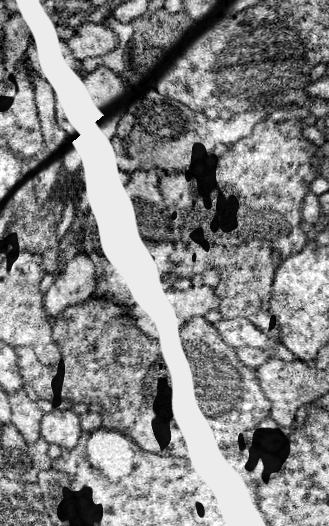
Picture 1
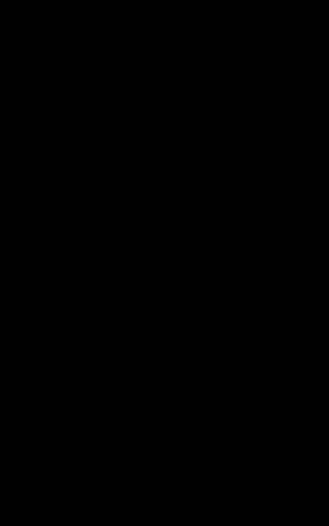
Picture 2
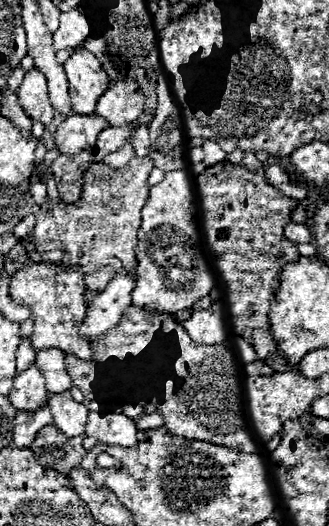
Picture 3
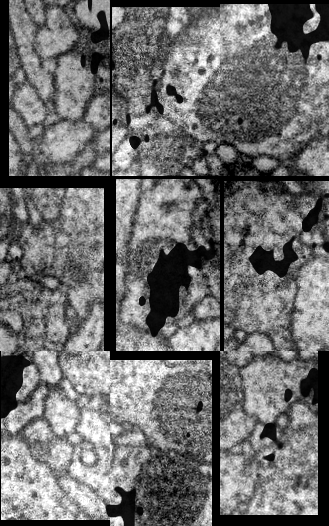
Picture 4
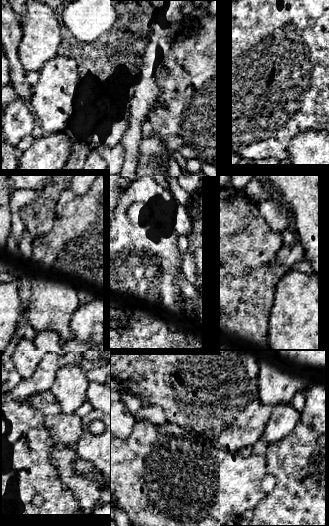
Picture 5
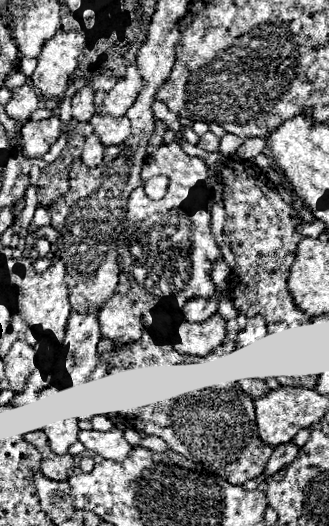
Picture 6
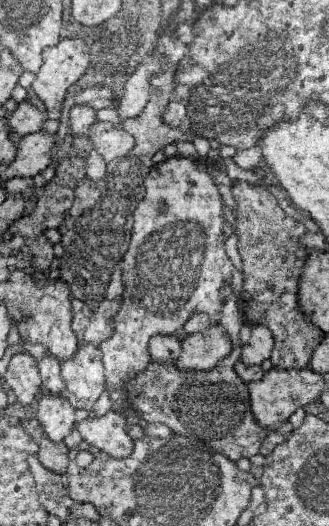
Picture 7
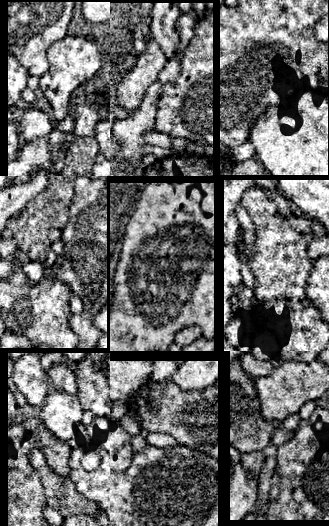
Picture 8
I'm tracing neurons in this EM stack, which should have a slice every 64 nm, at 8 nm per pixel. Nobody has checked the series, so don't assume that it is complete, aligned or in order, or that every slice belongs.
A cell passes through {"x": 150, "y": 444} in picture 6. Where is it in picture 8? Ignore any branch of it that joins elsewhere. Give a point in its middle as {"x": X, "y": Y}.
{"x": 160, "y": 441}

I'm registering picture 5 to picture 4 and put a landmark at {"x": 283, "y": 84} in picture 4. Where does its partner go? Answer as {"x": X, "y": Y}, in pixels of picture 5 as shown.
{"x": 291, "y": 80}

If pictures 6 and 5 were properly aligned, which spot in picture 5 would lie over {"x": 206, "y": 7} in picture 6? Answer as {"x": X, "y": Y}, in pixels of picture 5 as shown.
{"x": 198, "y": 33}

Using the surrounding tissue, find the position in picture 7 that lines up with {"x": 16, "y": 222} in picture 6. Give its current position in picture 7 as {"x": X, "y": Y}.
{"x": 19, "y": 237}

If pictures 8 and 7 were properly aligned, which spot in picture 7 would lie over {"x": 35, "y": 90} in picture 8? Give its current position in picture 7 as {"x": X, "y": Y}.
{"x": 27, "y": 89}

